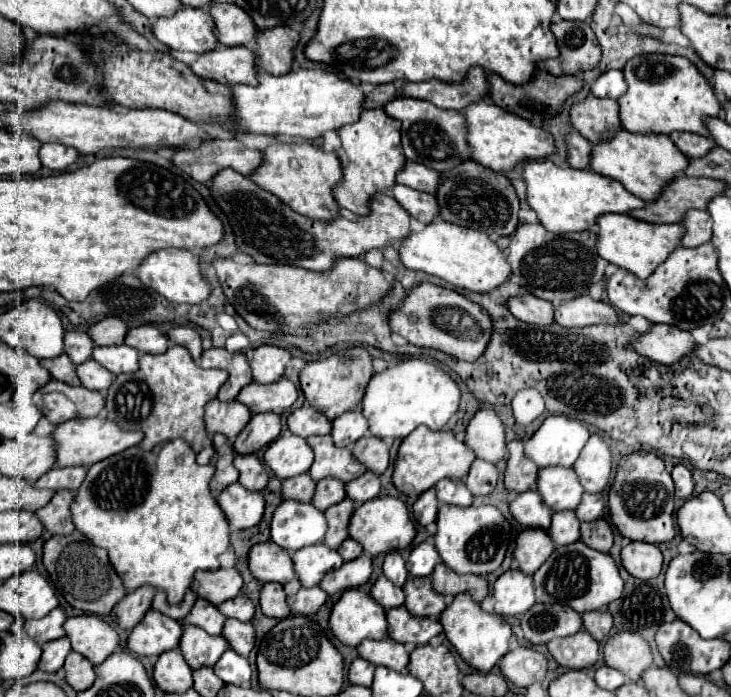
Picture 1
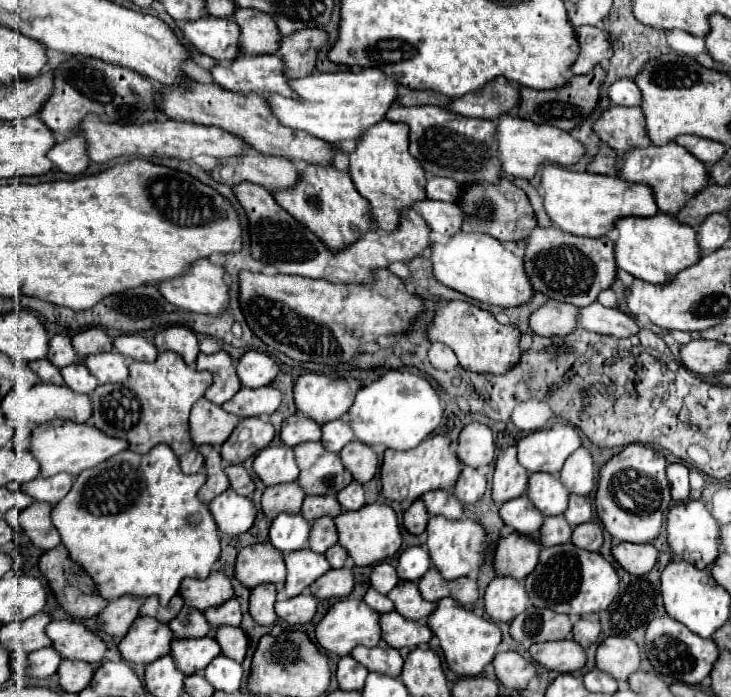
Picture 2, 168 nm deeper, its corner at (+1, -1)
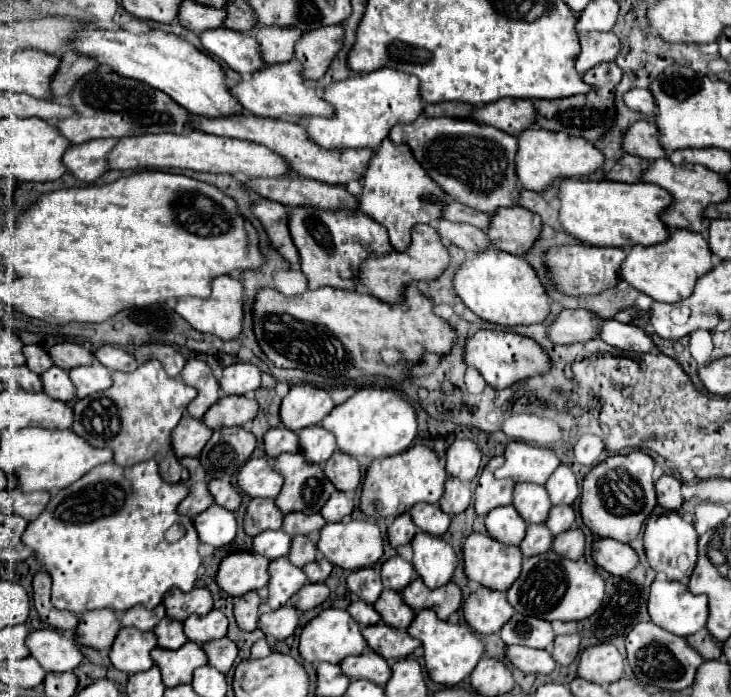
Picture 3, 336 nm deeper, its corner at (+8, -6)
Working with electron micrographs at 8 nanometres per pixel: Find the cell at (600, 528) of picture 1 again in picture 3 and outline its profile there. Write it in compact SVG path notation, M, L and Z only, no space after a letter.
M579 528L563 532L563 534L553 538L553 548L551 550L557 552L559 556L569 558L569 560L577 560L585 552L585 536Z

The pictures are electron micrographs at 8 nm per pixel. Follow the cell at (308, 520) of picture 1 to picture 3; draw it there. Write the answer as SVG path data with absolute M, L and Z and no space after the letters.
M265 530L257 538L253 538L253 552L267 556L269 560L287 556L291 546L291 538L283 530Z

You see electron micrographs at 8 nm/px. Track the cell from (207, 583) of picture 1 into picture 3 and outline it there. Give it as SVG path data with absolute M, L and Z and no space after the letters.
M171 588L163 596L165 612L171 620L187 620L191 614L205 616L213 608L213 598L207 588L193 588L191 592L181 592L179 588Z

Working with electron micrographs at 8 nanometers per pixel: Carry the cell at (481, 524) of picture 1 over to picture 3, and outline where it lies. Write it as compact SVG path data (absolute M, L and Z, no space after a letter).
M417 532L411 540L411 548L411 564L427 588L439 588L451 580L457 566L457 556L447 542L429 536L427 532Z

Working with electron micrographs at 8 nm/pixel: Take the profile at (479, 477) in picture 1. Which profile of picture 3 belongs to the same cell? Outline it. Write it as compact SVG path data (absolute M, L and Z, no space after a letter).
M447 478L445 482L445 492L439 500L439 506L443 512L447 512L449 516L453 514L461 514L467 510L467 506L471 504L471 490L469 484L457 480L457 478Z

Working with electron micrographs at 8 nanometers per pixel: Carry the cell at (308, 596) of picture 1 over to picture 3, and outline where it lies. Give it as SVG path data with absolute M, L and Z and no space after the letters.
M285 604L279 610L263 614L259 618L259 628L269 640L285 640L295 632L297 622L299 622L299 612L291 604Z

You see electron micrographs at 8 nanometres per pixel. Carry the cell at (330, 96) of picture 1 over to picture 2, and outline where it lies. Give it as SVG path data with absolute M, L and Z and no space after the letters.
M368 67L362 71L346 73L312 73L308 77L290 81L290 87L298 99L266 95L272 115L290 129L306 131L312 137L336 143L346 139L356 141L364 129L382 121L388 107L394 103L400 85L396 79L388 79L380 69Z

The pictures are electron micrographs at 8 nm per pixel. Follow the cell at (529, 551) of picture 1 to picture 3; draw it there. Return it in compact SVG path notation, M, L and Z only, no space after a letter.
M469 534L463 542L463 572L469 582L491 590L509 590L521 572L523 554L487 534Z

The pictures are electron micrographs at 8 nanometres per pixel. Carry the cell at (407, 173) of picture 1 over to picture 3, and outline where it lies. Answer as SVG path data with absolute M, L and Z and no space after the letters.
M451 200L445 210L443 210L443 218L449 220L449 222L463 222L463 224L471 224L471 226L477 226L481 230L487 230L489 228L489 222L491 222L491 216L485 214L485 212L479 212L479 210L473 210L461 202L455 202Z

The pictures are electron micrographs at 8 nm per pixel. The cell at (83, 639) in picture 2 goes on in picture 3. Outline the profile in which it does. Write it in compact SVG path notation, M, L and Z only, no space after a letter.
M35 630L27 636L25 646L29 648L29 654L45 668L45 672L67 672L79 666L83 660L83 654L79 646L71 640L67 640L57 630Z

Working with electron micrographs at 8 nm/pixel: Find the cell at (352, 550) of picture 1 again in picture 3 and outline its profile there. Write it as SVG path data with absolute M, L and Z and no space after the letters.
M317 558L315 562L303 566L303 572L309 582L325 582L333 570L333 564L325 558Z

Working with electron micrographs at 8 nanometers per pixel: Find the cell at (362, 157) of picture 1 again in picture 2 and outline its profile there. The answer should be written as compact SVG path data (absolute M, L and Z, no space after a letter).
M388 119L366 129L358 145L348 153L350 177L358 193L370 203L370 219L382 231L394 231L398 227L398 211L412 207L414 201L424 199L426 175L420 163L408 153L408 127L404 123L392 123Z

